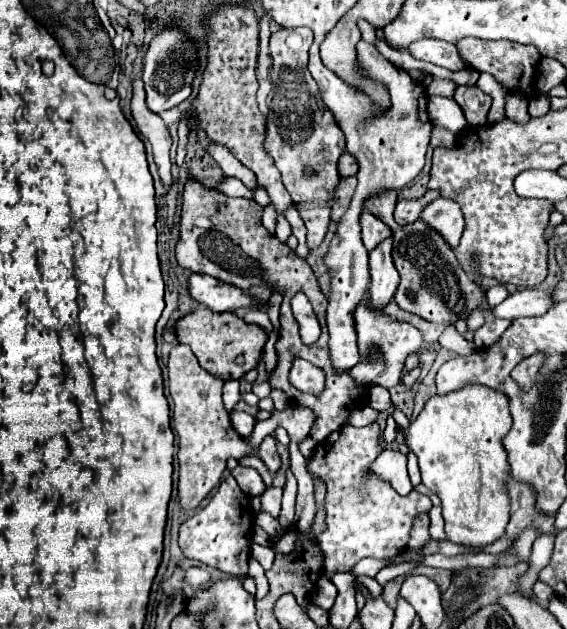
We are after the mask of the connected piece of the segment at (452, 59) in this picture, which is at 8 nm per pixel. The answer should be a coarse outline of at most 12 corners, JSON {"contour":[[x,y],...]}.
{"contour":[[418,40],[408,46],[418,60],[448,70],[466,68],[454,44]]}

